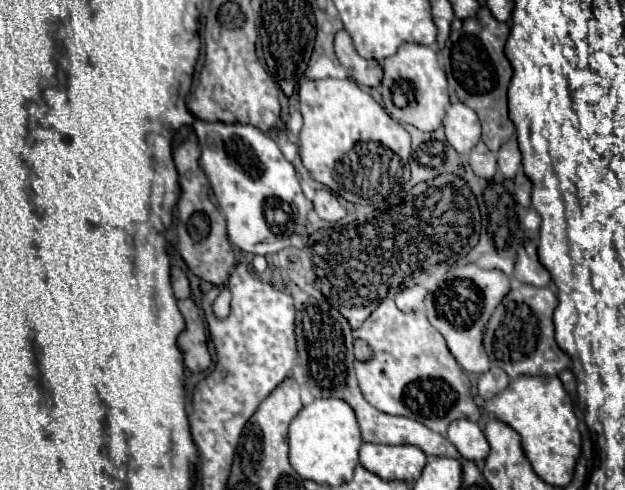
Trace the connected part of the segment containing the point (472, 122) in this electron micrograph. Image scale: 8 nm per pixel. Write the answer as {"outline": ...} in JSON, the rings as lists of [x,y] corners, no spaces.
{"outline":[[[455,101],[449,105],[445,121],[445,135],[447,141],[453,145],[457,153],[469,153],[481,141],[481,123],[473,109]]]}

